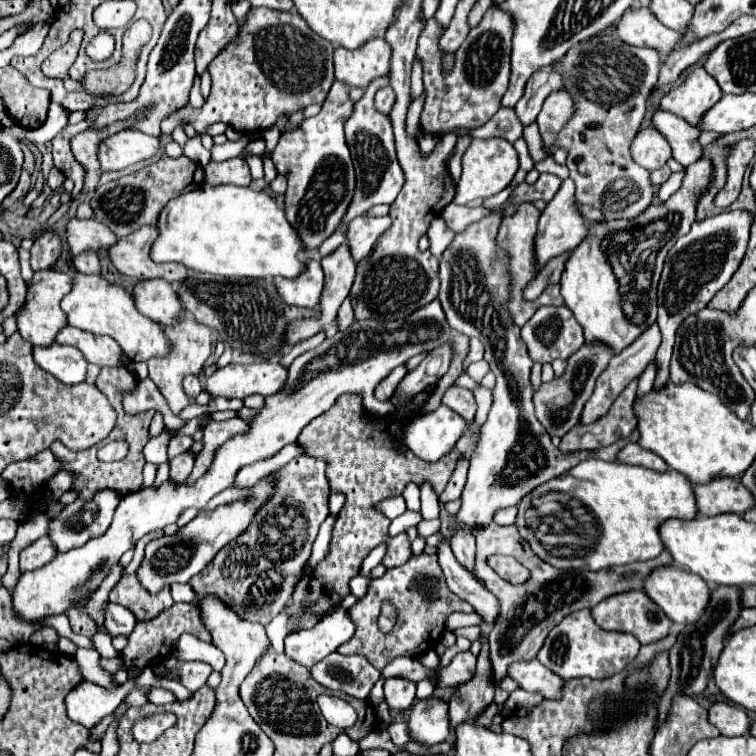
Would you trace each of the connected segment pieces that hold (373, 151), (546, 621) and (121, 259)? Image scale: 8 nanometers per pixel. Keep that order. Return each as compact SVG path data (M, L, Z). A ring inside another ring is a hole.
M373 94L365 96L361 100L355 102L355 112L349 116L349 120L345 122L345 138L347 138L347 146L351 150L351 158L355 164L355 174L357 174L357 190L353 196L353 202L341 222L341 226L335 230L333 236L329 236L321 246L319 246L319 254L329 256L331 252L335 252L335 248L339 248L339 244L345 242L345 226L349 220L353 220L355 216L363 216L371 206L375 204L391 204L399 190L403 188L405 176L403 170L399 168L397 156L395 156L395 144L393 144L393 132L391 132L391 120L389 116L383 116L383 112L379 112L373 106Z
M489 524L487 528L477 532L477 564L475 564L475 574L485 580L485 586L489 592L493 592L499 600L499 620L495 620L491 632L489 632L489 656L493 664L493 676L495 682L507 676L507 666L511 662L519 660L533 660L543 646L545 636L551 632L555 624L559 624L565 616L571 612L583 610L583 608L593 608L599 604L603 598L627 592L627 590L641 590L645 576L657 568L671 564L671 556L663 550L659 558L647 560L647 562L635 562L619 568L607 568L599 572L589 572L589 570L559 570L549 566L547 562L539 560L529 544L519 536L515 526L499 526L499 524ZM491 554L505 554L513 556L519 560L529 572L527 584L511 584L503 578L499 578L489 566L487 566L487 556Z
M143 226L131 236L119 238L109 248L109 258L113 266L131 278L147 280L147 278L163 278L167 282L181 282L187 276L187 268L183 264L155 264L149 258L149 248L157 238L155 226Z

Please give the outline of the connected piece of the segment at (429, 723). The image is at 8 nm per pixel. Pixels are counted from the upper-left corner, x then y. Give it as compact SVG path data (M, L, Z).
M441 698L419 700L411 708L409 716L411 740L423 744L437 744L449 740L449 724L447 724L447 702Z

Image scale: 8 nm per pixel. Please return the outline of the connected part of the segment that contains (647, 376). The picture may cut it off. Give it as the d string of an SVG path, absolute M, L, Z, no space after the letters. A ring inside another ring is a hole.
M655 360L645 368L645 372L641 374L639 378L639 388L637 388L637 396L643 396L647 394L651 388L653 388L653 382L655 382Z

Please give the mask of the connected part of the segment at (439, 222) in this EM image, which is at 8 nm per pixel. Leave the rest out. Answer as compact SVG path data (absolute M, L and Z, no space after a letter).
M439 216L439 218L435 218L431 222L431 228L429 228L427 236L429 236L429 242L431 242L429 244L431 254L433 256L441 256L449 248L449 244L451 244L451 240L453 240L455 234L445 226L445 220Z

